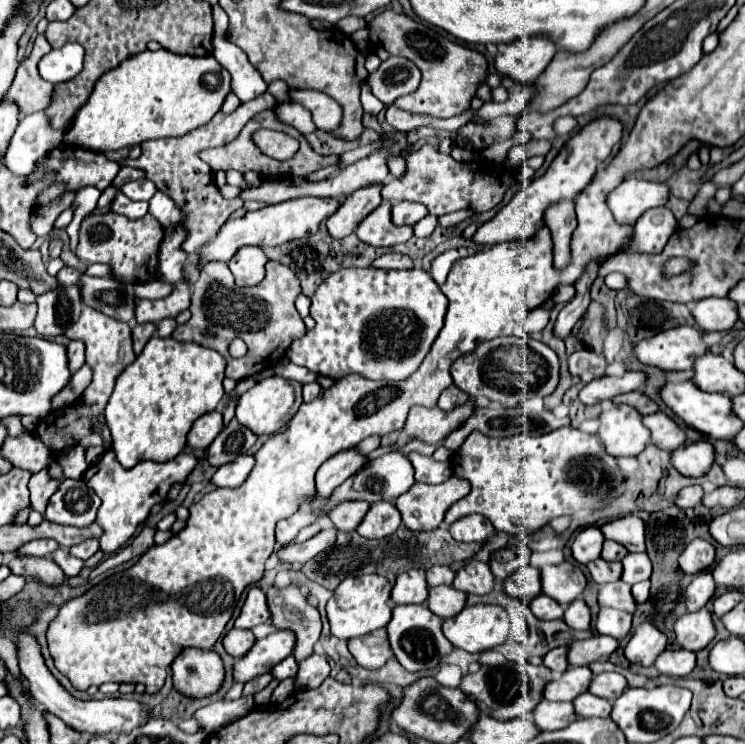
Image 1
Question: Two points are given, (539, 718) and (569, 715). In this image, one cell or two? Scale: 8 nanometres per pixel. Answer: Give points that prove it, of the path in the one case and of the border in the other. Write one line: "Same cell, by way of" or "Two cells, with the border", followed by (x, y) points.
Same cell, by way of (554, 714)

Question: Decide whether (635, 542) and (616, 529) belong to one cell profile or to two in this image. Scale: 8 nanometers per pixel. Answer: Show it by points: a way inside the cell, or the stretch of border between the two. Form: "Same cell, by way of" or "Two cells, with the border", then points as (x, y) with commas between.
Same cell, by way of (627, 536)

